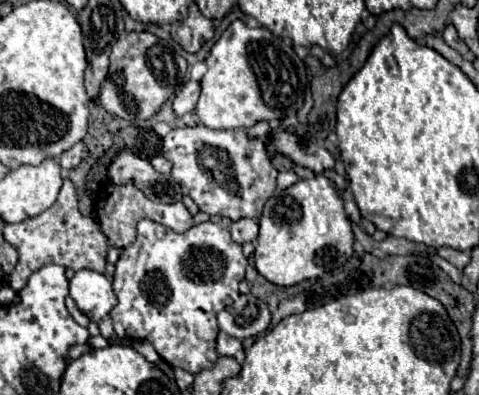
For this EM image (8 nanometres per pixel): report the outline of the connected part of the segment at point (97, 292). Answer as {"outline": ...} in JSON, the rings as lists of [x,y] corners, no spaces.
{"outline":[[[78,270],[70,280],[70,296],[92,322],[100,322],[116,306],[112,282],[94,270]]]}

